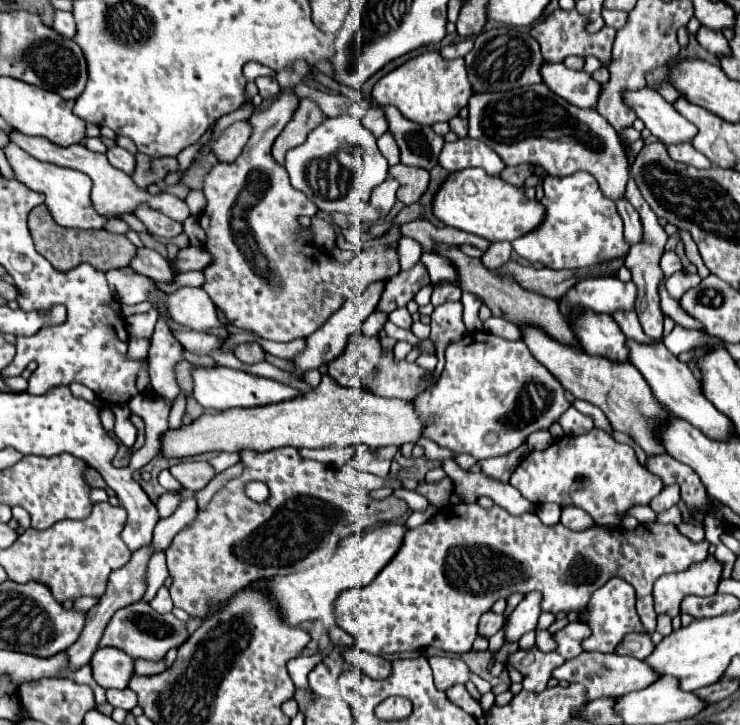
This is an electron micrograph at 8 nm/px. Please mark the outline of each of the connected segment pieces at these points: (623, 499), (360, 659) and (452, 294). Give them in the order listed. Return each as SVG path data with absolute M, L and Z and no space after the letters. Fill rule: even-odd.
M601 429L579 437L565 435L543 451L531 451L513 471L509 485L519 489L535 507L543 503L557 503L561 507L577 505L579 497L579 507L583 507L595 523L613 527L621 523L633 505L647 505L663 489L661 479L639 465L631 445L617 443Z
M345 649L345 659L355 663L359 669L363 669L363 673L367 673L371 679L387 679L391 675L391 663L377 657L377 655L371 655L371 653L365 653L361 649Z
M445 283L445 285L435 285L431 303L437 307L437 305L441 305L441 303L447 303L447 301L459 301L459 299L461 299L461 291L459 291L455 285Z

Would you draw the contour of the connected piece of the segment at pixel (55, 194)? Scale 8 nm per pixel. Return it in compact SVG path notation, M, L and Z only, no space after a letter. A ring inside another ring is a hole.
M7 143L3 151L5 151L5 157L7 157L13 173L15 173L15 179L25 183L33 191L41 191L47 197L45 205L57 225L77 227L77 229L103 229L107 219L103 219L101 215L95 215L95 211L93 211L91 197L89 197L91 179L87 179L87 175L83 175L79 171L71 171L67 167L55 167L51 163L43 163L31 155L27 155L15 143Z

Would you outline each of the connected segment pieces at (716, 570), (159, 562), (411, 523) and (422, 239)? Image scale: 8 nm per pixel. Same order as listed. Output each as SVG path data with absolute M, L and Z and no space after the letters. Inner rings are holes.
M709 555L707 559L693 563L681 573L669 573L659 577L655 583L655 611L675 617L679 615L679 605L683 597L713 595L721 581L721 571L723 563L717 561L715 555Z
M155 553L151 555L149 563L147 563L147 573L145 573L145 583L147 583L147 589L141 597L141 601L151 601L155 597L155 593L159 591L159 587L163 585L163 581L167 579L165 575L165 555L163 553Z
M430 505L425 511L423 512L413 512L410 517L406 520L405 526L407 529L416 528L423 523L427 522L433 515L438 512L438 509Z
M419 219L419 221L411 221L399 227L401 237L411 237L419 243L427 243L427 249L431 251L431 243L451 243L451 245L463 245L469 243L481 251L487 251L487 247L491 245L487 239L453 229L453 227L437 227L427 219Z

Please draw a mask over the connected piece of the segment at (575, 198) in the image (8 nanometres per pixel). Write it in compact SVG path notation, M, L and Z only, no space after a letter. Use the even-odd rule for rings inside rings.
M575 173L571 177L547 177L543 181L545 197L545 221L541 227L523 235L513 245L515 253L529 263L543 263L549 269L579 269L609 263L627 255L629 245L623 239L623 221L615 211L615 203L607 199L595 177L587 173Z

